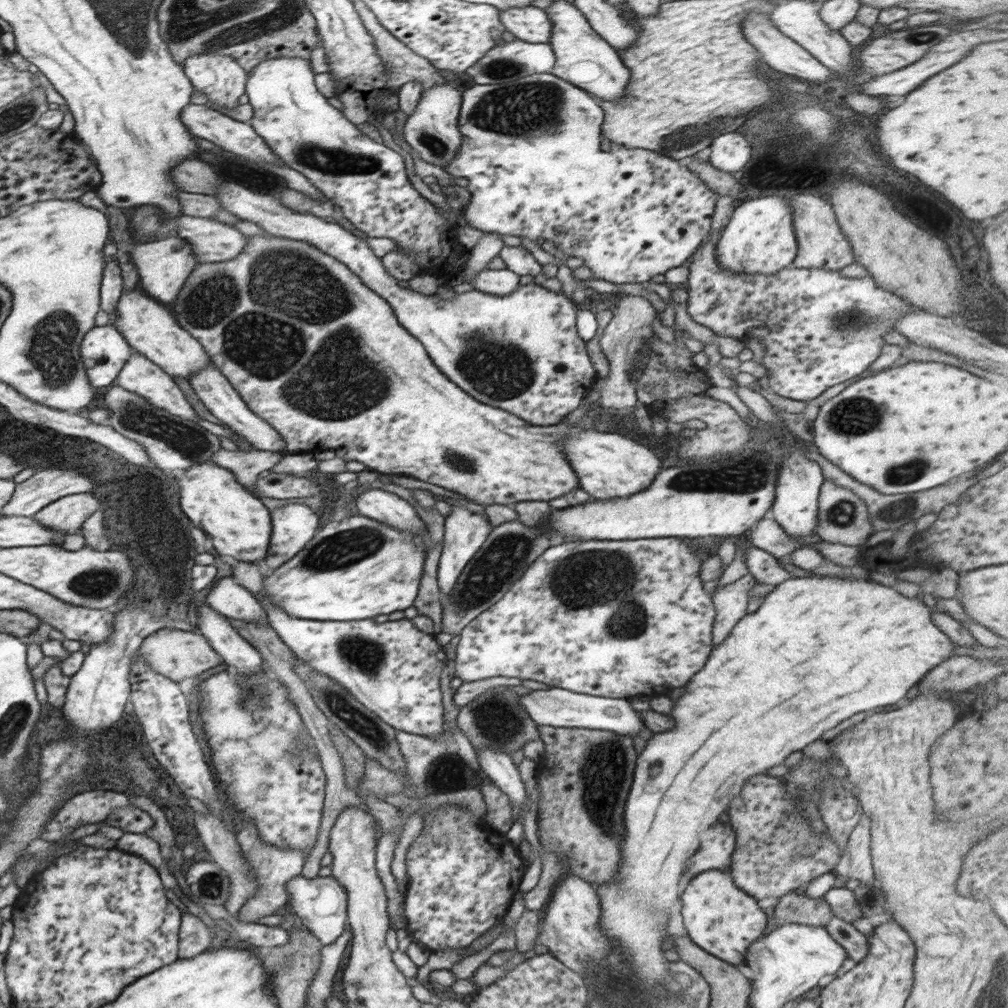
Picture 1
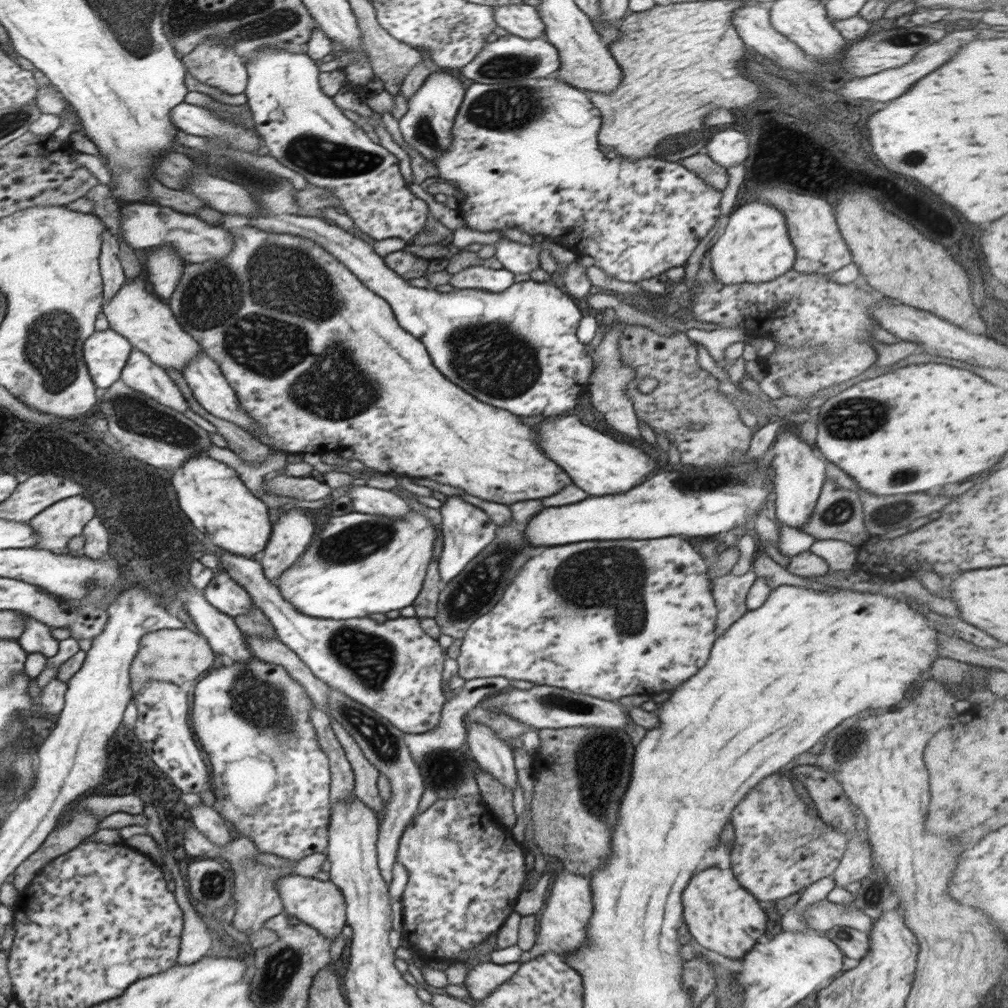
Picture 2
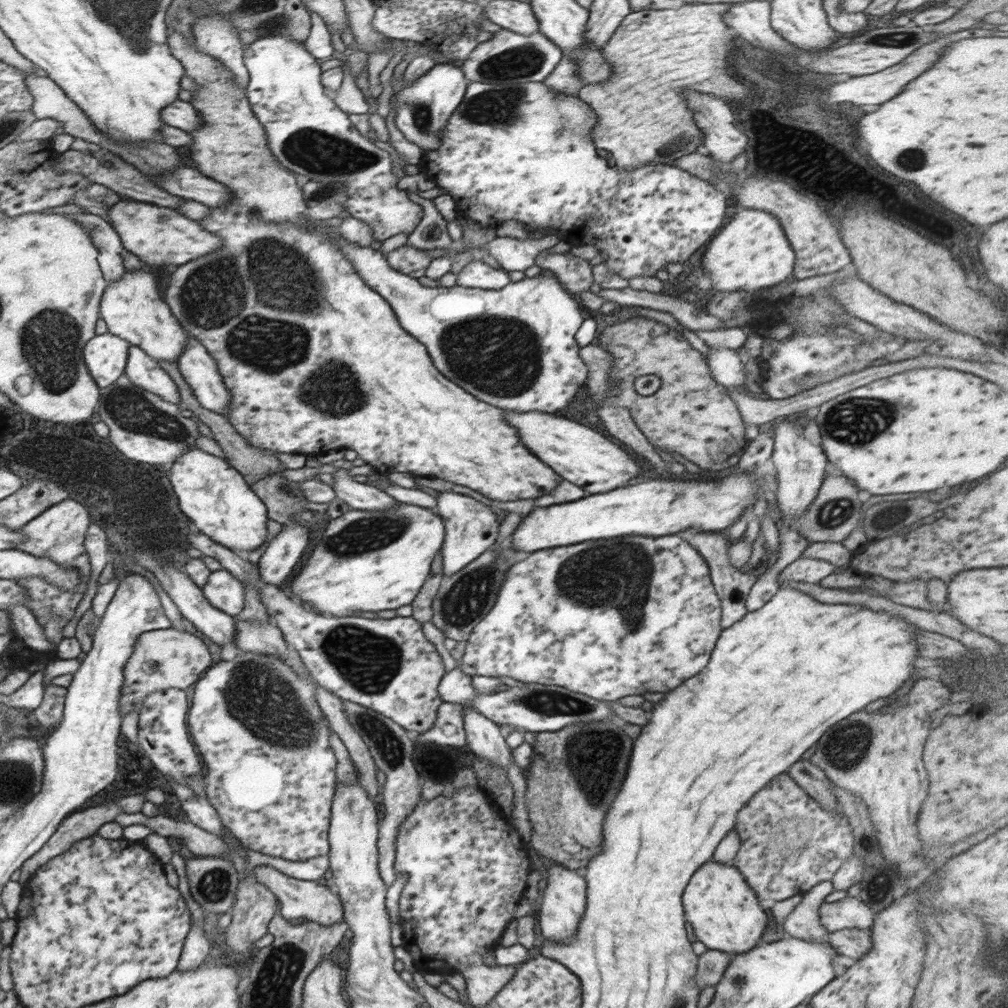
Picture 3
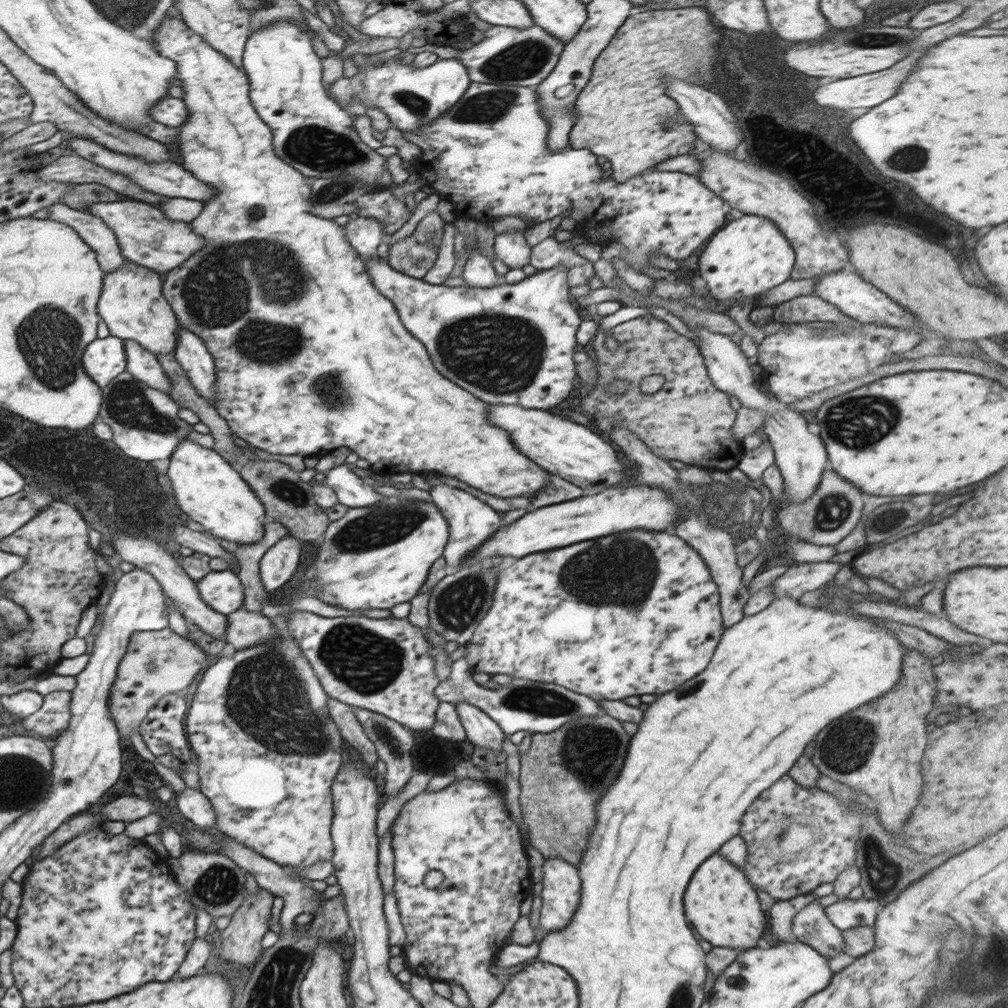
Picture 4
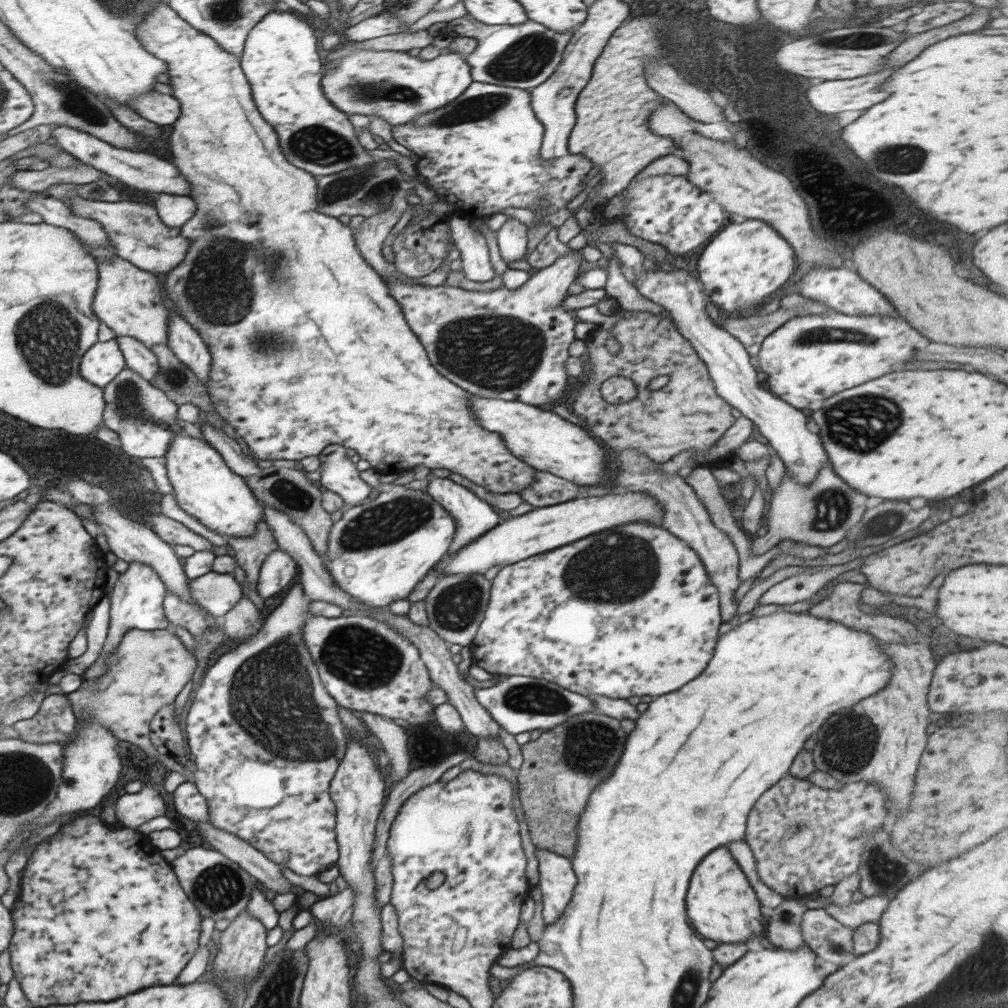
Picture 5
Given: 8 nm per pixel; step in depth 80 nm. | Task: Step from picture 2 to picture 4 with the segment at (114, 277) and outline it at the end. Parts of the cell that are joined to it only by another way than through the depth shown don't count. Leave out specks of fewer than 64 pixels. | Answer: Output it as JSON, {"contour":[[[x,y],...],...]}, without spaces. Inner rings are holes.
{"contour":[[[64,203],[46,207],[48,217],[73,228],[82,240],[98,254],[98,262],[104,273],[115,271],[122,266],[125,258],[113,230],[106,223],[89,212],[70,208]]]}

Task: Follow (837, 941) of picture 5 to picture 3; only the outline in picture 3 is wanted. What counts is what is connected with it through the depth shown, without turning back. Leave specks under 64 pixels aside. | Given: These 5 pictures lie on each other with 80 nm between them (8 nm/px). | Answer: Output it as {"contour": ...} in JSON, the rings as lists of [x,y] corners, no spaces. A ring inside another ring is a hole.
{"contour":[[[823,881],[810,888],[804,895],[802,902],[792,910],[783,922],[786,935],[805,940],[806,942],[830,943],[831,932],[820,920],[819,908],[825,897],[833,892],[832,882]]]}

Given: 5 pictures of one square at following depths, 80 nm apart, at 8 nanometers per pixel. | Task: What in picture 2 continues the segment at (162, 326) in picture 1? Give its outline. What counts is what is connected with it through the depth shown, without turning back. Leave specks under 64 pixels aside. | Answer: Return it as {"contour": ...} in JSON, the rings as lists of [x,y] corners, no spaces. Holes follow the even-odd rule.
{"contour":[[[145,275],[126,279],[120,290],[107,301],[103,301],[102,312],[109,328],[128,340],[132,350],[140,350],[150,361],[162,369],[184,372],[184,368],[202,352],[198,342],[178,324],[171,308],[164,304],[150,288]]]}

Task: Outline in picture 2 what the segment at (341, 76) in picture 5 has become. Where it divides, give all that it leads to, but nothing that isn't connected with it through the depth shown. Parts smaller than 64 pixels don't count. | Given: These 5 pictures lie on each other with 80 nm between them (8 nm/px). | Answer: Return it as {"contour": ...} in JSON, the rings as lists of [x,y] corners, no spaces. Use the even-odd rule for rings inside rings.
{"contour":[[[444,70],[430,73],[425,83],[407,100],[408,110],[399,119],[399,129],[404,141],[427,160],[433,161],[441,157],[454,142],[452,125],[465,92],[462,82],[454,74]]]}

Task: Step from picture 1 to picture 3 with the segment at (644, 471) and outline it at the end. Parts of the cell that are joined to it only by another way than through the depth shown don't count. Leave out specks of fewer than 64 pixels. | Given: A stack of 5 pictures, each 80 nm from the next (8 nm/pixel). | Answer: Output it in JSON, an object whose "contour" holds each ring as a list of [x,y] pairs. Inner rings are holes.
{"contour":[[[506,411],[504,414],[508,423],[514,424],[522,436],[522,442],[526,448],[530,448],[530,452],[534,452],[534,456],[538,456],[564,480],[582,487],[587,494],[600,494],[616,487],[628,486],[642,472],[640,459],[631,451],[578,422],[542,412]]]}

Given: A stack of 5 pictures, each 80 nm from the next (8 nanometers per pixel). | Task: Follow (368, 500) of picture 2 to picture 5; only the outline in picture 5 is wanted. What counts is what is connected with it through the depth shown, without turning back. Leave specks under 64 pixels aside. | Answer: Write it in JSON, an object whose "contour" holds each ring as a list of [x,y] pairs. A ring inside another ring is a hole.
{"contour":[[[331,444],[326,447],[322,454],[318,456],[321,462],[319,468],[320,483],[322,487],[326,487],[330,492],[334,492],[344,500],[346,506],[356,506],[368,500],[372,489],[370,486],[360,478],[356,463],[346,457],[346,447],[339,444]]]}

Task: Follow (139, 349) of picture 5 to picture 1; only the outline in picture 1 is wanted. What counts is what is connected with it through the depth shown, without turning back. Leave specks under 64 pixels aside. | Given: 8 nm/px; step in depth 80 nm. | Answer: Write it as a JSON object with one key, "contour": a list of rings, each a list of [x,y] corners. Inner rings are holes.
{"contour":[[[133,352],[116,381],[118,386],[142,396],[148,404],[170,412],[170,415],[191,422],[197,422],[200,419],[192,409],[192,405],[185,399],[174,378],[142,354]]]}

